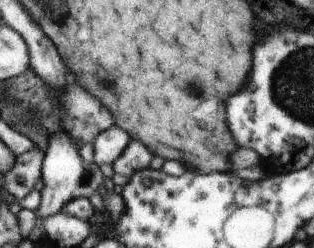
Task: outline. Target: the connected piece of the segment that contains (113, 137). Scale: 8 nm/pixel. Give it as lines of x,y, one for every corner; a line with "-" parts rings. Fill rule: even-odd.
117,125
104,131
92,143
94,147
94,164
99,167
102,164
113,165
113,162
125,151
130,140
129,134

